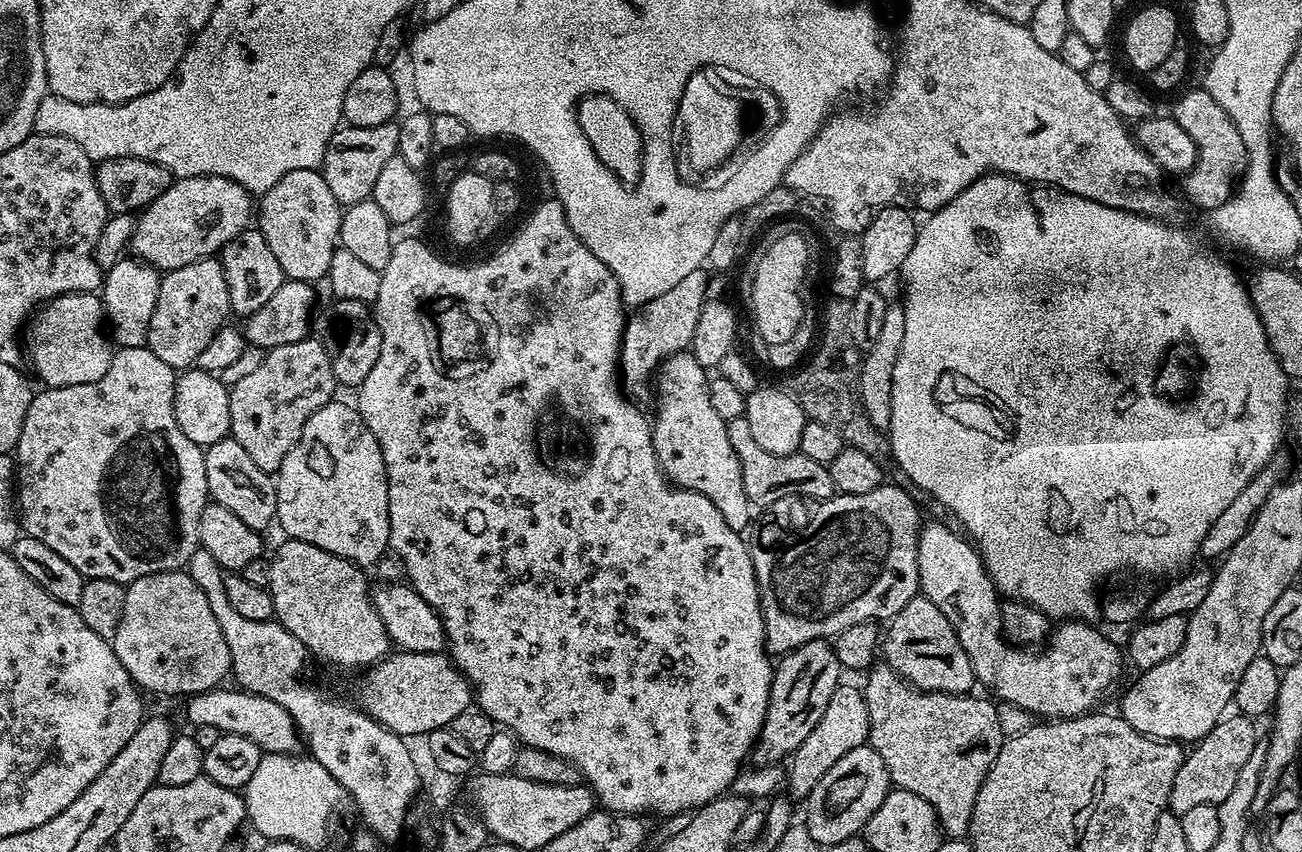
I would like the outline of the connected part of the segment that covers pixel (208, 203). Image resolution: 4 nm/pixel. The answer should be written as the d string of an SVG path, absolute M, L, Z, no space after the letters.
M182 176L139 213L130 248L161 273L215 257L239 232L249 227L254 200L238 182L221 176Z

